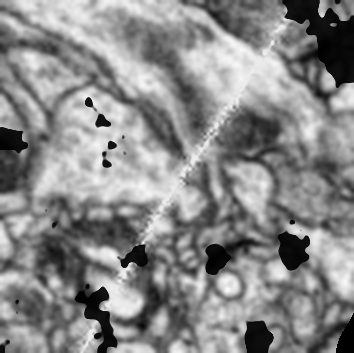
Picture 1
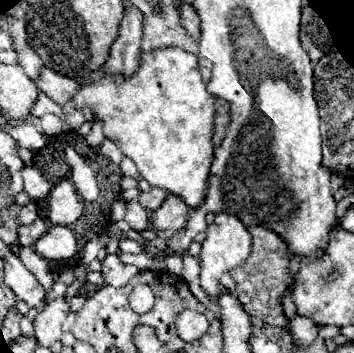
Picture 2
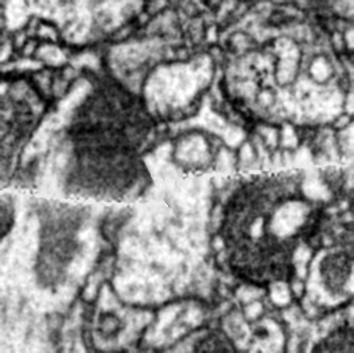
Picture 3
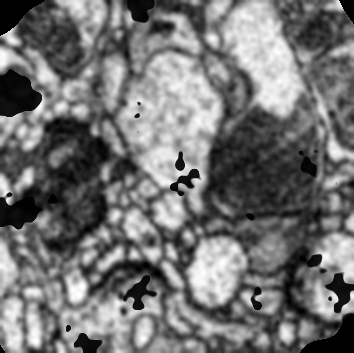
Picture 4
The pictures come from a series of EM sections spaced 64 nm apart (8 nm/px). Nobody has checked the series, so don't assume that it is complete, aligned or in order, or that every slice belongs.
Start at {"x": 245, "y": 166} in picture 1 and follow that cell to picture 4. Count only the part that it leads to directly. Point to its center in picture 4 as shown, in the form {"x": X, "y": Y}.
{"x": 219, "y": 262}

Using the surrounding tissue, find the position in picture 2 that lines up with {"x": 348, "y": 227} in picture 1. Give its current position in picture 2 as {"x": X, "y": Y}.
{"x": 267, "y": 338}

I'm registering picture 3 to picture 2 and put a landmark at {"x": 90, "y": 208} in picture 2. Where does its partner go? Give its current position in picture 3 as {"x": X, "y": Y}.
{"x": 271, "y": 199}

